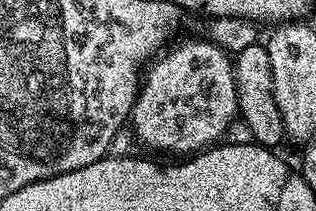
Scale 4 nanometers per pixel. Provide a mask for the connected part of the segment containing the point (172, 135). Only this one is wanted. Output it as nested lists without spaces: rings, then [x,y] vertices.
[[[200,36],[200,38],[187,38],[176,46],[168,45],[146,67],[141,78],[139,97],[131,109],[129,126],[140,147],[148,146],[149,149],[160,150],[163,154],[191,156],[216,145],[226,135],[229,124],[236,121],[238,112],[232,55],[219,47],[216,42]]]

